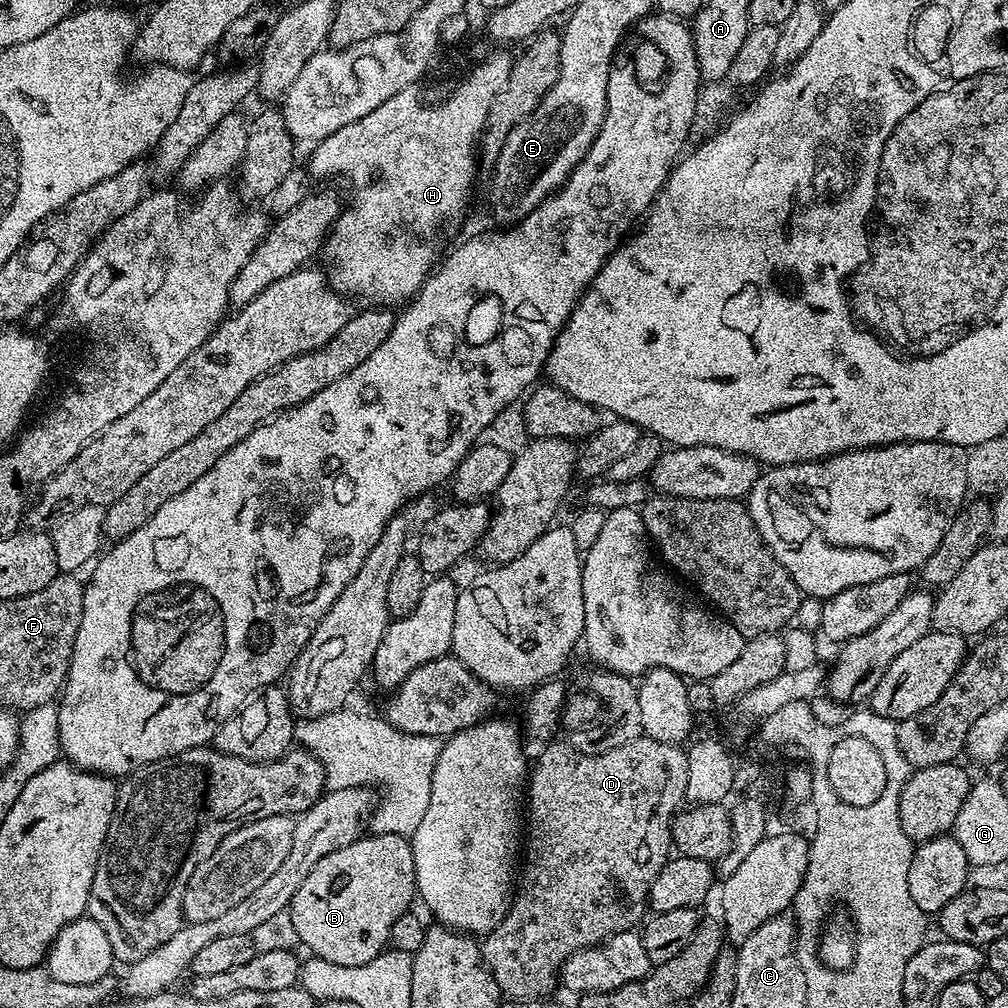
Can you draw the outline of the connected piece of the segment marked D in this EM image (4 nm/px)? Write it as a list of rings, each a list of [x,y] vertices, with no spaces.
[[[642,735],[634,742],[626,742],[626,746],[614,746],[614,750],[606,750],[606,754],[591,756],[582,754],[570,742],[560,743],[545,743],[541,747],[544,749],[541,750],[540,757],[531,765],[530,775],[526,780],[526,851],[522,856],[523,868],[518,876],[518,887],[515,889],[512,905],[508,908],[506,918],[502,918],[500,925],[493,932],[487,933],[479,945],[483,965],[492,973],[501,993],[513,1000],[539,1000],[552,994],[552,991],[558,988],[558,973],[560,967],[566,962],[566,958],[570,958],[583,948],[595,948],[604,940],[610,939],[615,932],[635,929],[645,919],[644,912],[649,911],[650,886],[654,878],[658,878],[662,866],[670,859],[670,853],[674,848],[672,820],[685,803],[688,754],[681,745],[658,742],[654,738]]]

